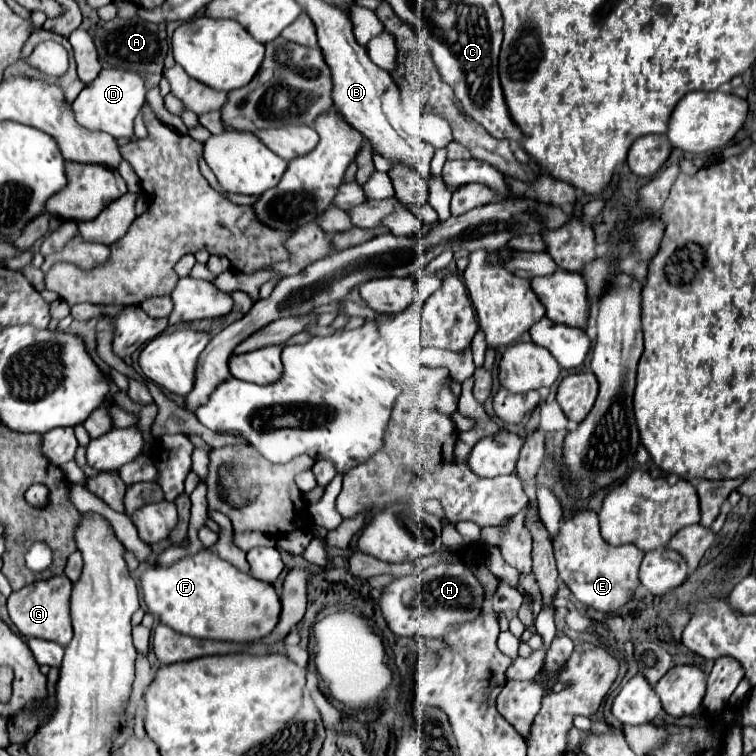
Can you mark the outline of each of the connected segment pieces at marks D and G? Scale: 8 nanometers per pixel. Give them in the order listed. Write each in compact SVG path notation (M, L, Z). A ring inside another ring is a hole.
M103 69L95 81L83 87L83 91L77 95L73 101L73 111L75 119L91 129L91 131L105 131L113 135L115 139L119 137L133 137L133 119L139 113L139 109L145 103L145 83L143 77L137 73L129 73L123 69Z
M57 575L49 581L27 585L27 587L13 591L9 595L9 599L7 599L9 617L21 635L37 637L37 639L45 639L45 641L55 641L65 647L73 637L71 617L69 617L71 591L73 591L73 581L69 581L65 575Z

